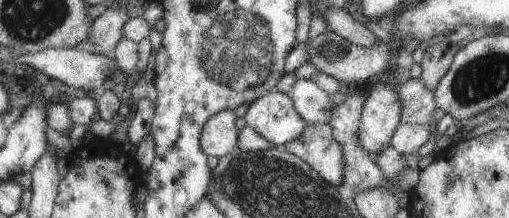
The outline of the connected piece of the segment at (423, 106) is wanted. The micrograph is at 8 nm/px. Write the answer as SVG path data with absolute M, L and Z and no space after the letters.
M408 79L396 86L401 102L400 123L428 124L430 117L436 109L434 93L428 91L419 79Z

